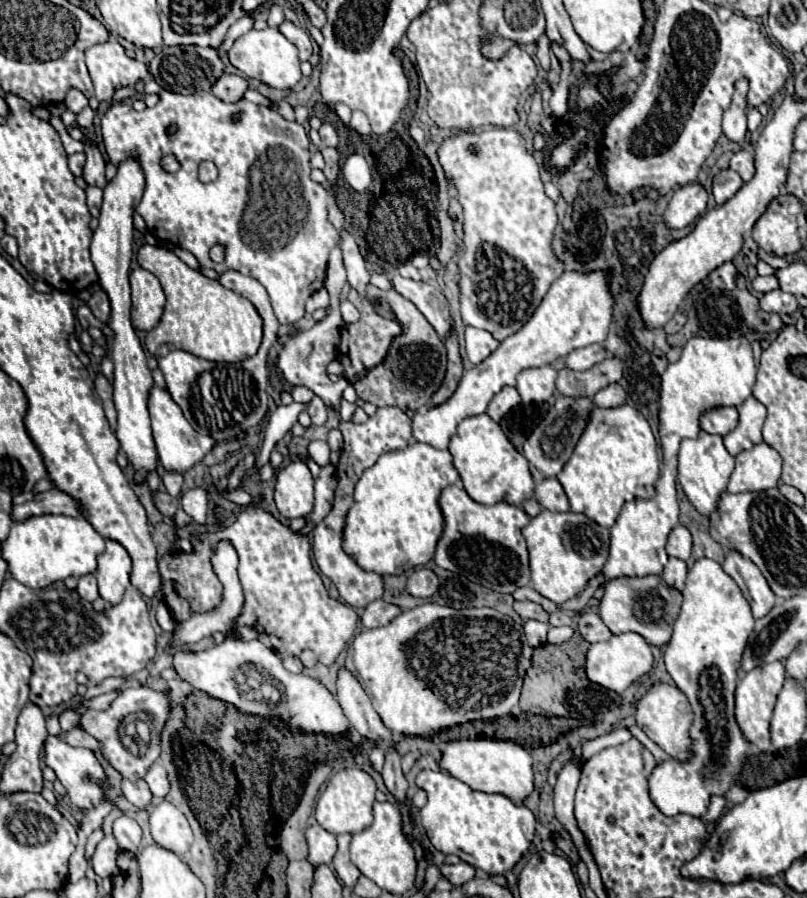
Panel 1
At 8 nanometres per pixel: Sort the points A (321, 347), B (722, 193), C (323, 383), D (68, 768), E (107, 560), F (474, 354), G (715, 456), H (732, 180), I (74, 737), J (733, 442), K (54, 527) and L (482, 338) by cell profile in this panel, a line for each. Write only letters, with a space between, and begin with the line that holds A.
A C
B H
D
E
F L
G
I
J
K

